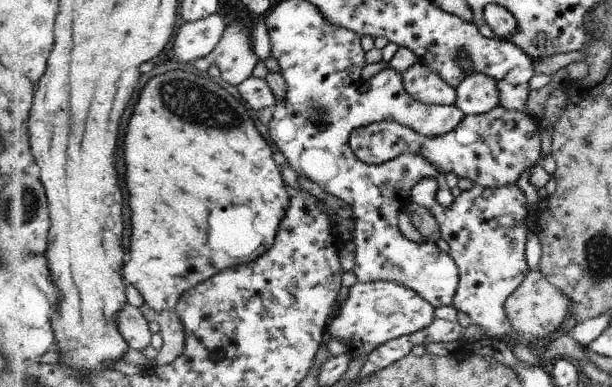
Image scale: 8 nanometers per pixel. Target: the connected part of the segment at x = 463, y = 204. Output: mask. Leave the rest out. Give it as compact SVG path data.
M434 178L420 179L411 189L410 199L411 202L426 207L433 213L440 227L441 238L448 243L447 253L458 264L459 287L452 305L458 311L464 311L474 324L480 325L486 338L500 340L502 335L508 335L512 330L506 310L507 298L515 293L518 285L522 285L522 279L527 277L526 273L529 270L524 259L524 241L528 237L524 219L530 213L526 209L526 197L516 184L494 189L475 184L472 189L461 191L461 195L454 198L450 207L442 207L436 201L437 189L438 183Z

